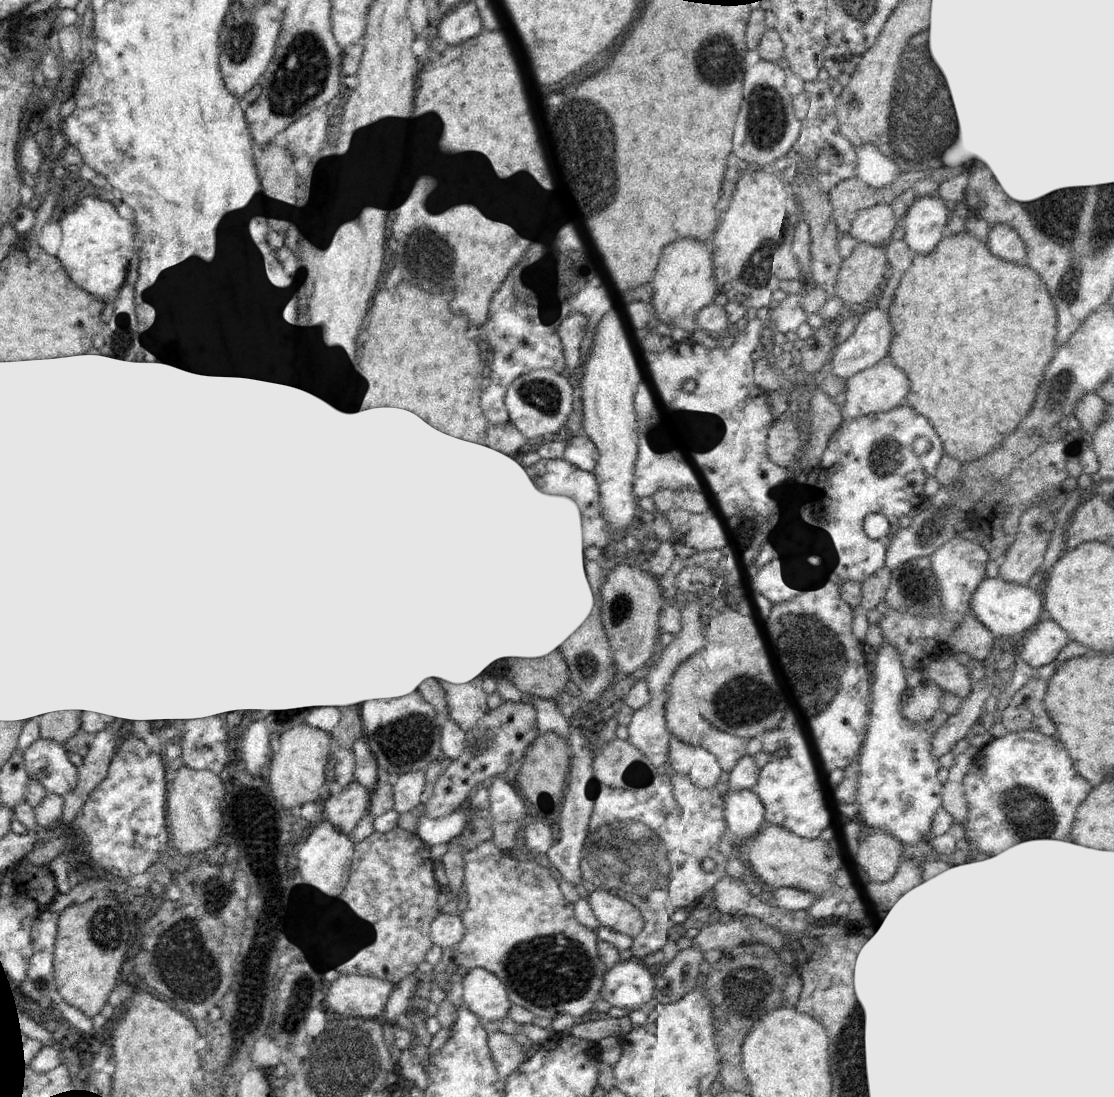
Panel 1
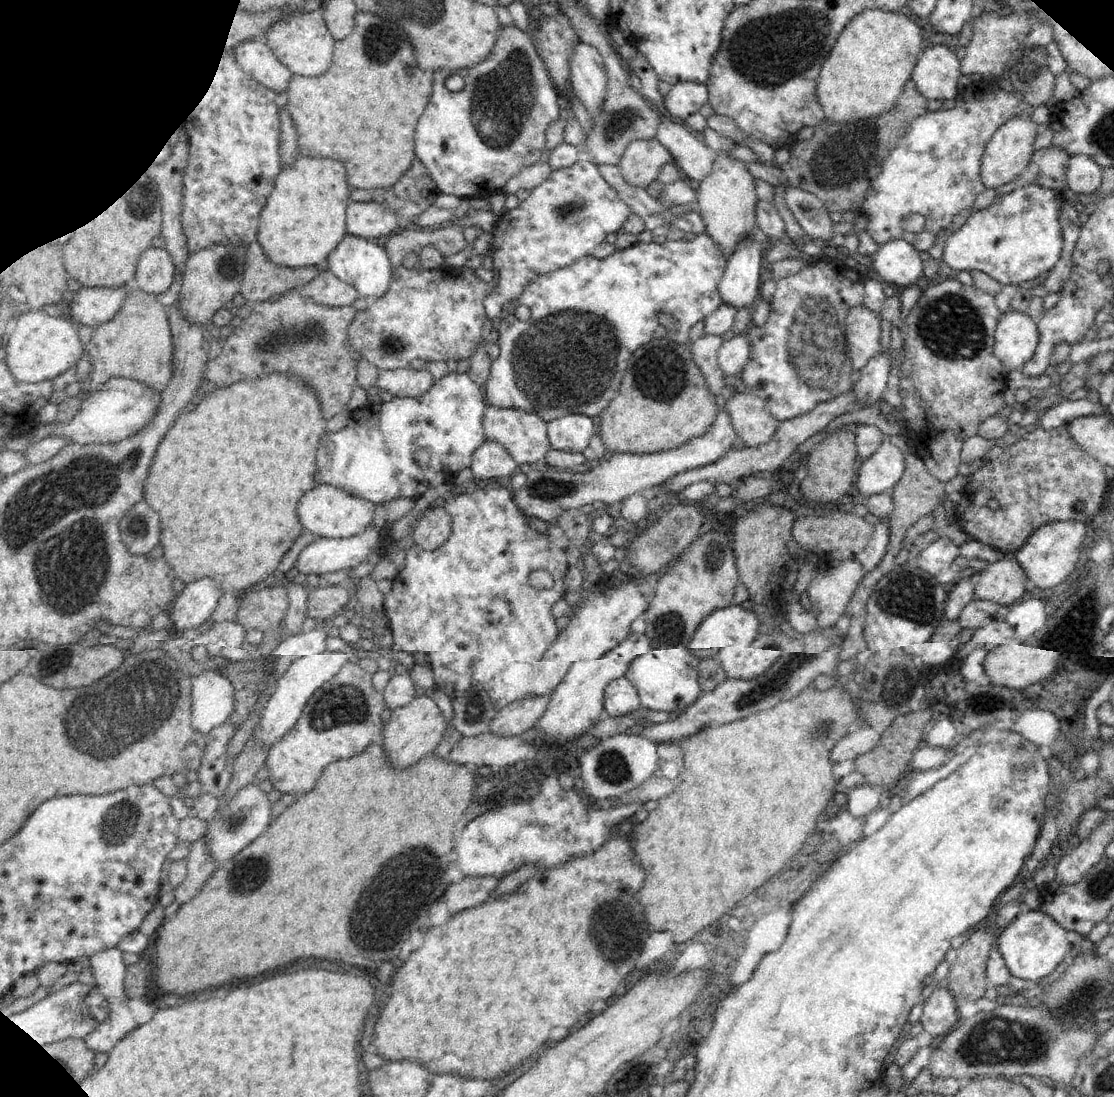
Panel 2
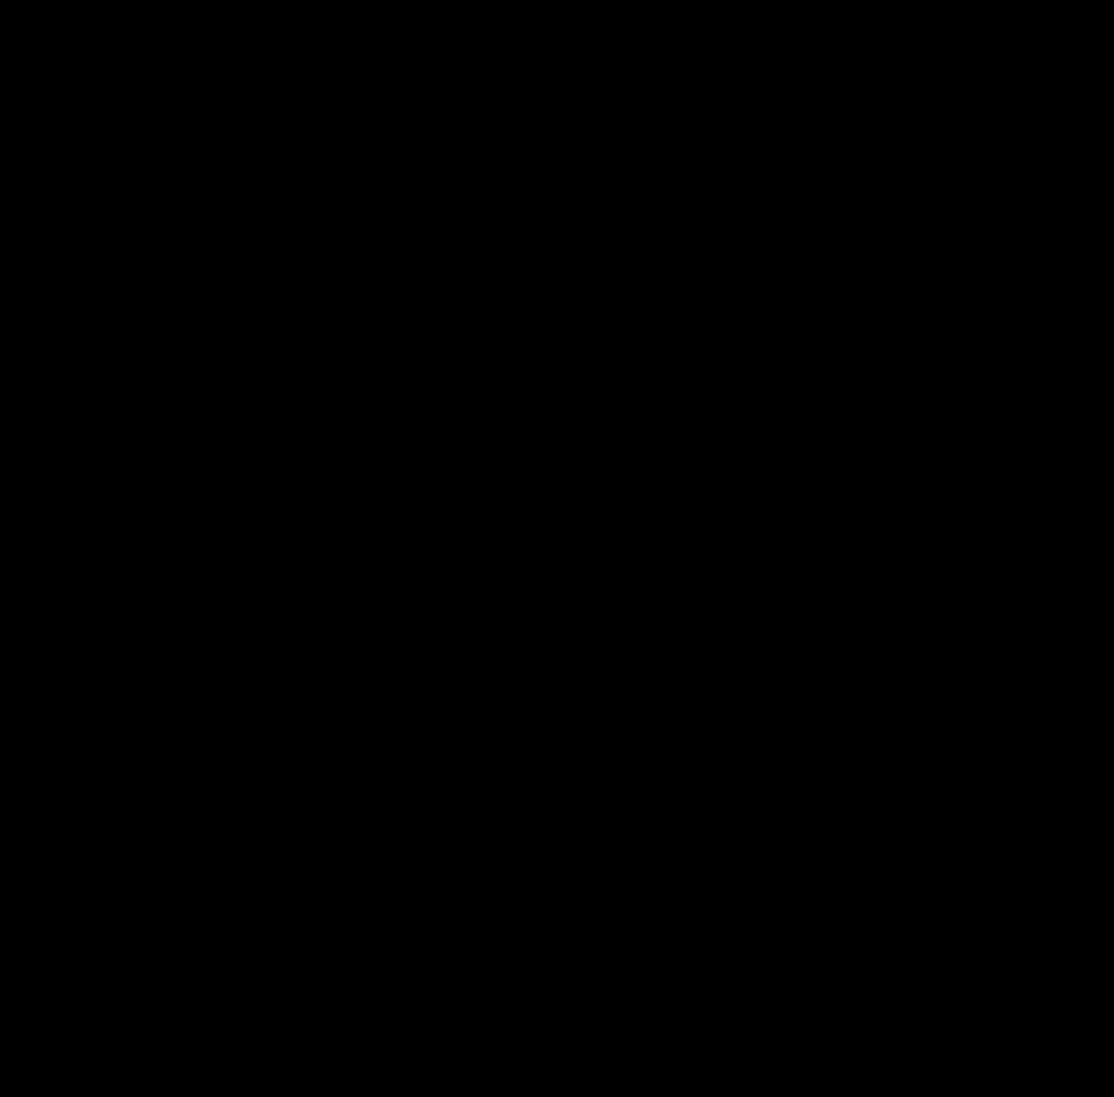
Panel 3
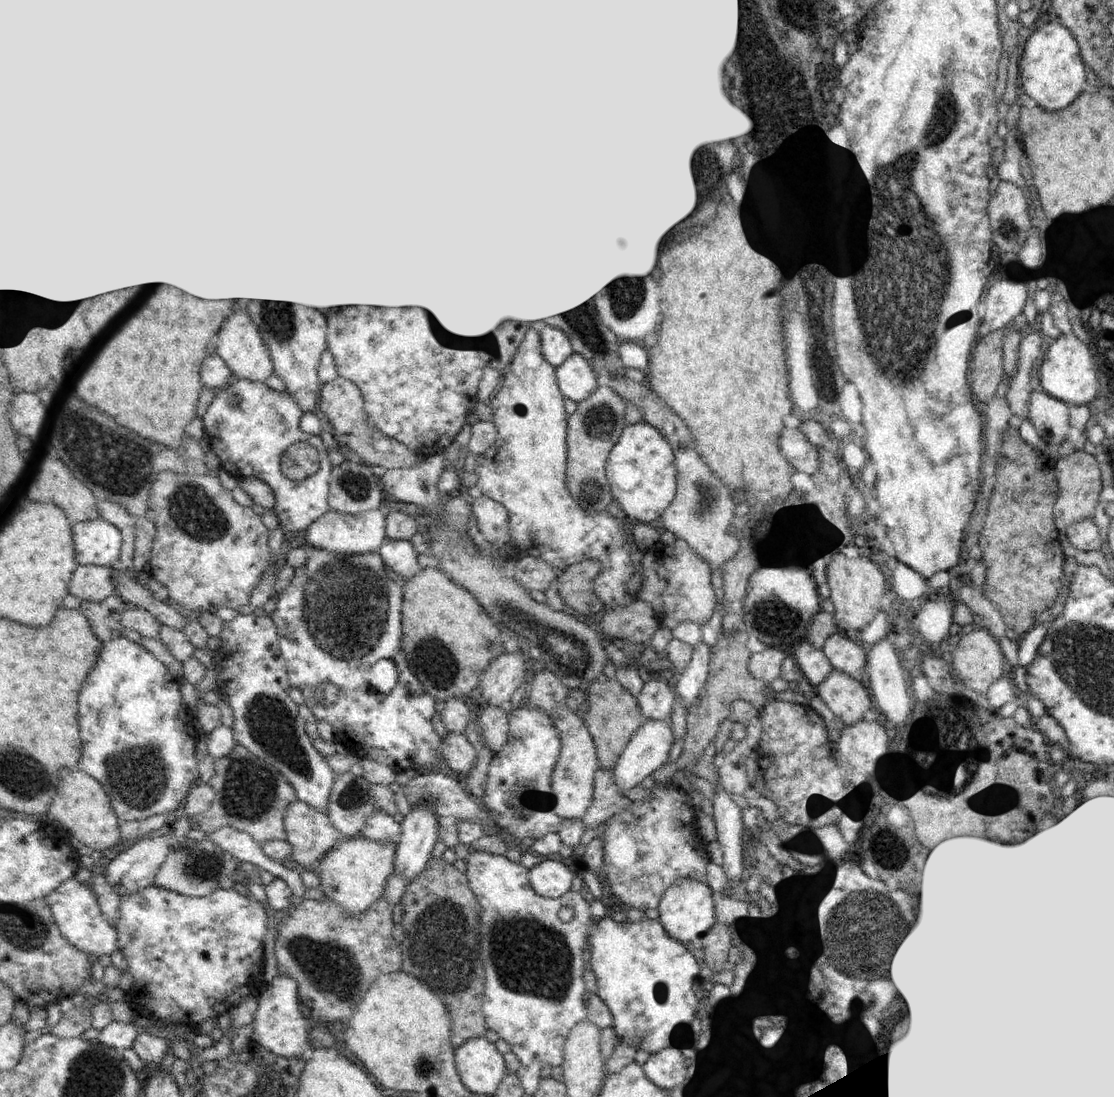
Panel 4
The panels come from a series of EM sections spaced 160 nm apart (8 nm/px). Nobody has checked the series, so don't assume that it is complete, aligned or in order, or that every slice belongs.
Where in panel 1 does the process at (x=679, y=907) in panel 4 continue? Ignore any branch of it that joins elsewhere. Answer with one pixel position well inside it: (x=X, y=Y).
(x=486, y=997)

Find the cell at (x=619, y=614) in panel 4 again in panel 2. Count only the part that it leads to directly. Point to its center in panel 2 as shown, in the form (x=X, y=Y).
(x=844, y=534)

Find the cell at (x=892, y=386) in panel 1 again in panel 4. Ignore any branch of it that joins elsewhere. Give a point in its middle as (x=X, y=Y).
(x=238, y=344)

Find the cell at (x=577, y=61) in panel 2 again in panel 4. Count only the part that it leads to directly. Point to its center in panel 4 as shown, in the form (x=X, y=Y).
(x=134, y=869)

